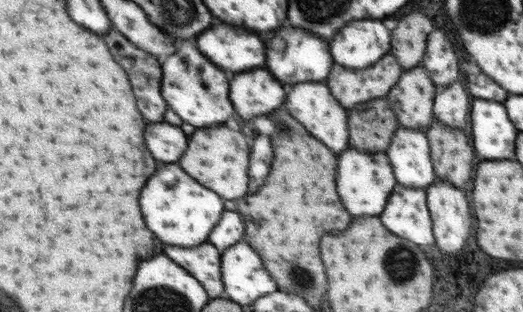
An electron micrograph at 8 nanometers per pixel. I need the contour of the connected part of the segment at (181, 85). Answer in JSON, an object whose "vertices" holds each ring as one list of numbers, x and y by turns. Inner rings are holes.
{"vertices":[[193,40,183,41,179,48,169,55,162,63,163,96,167,96,167,104,171,110,185,122,195,128,207,128,223,124,231,114,233,108,227,98,227,78,225,74,199,54]]}

